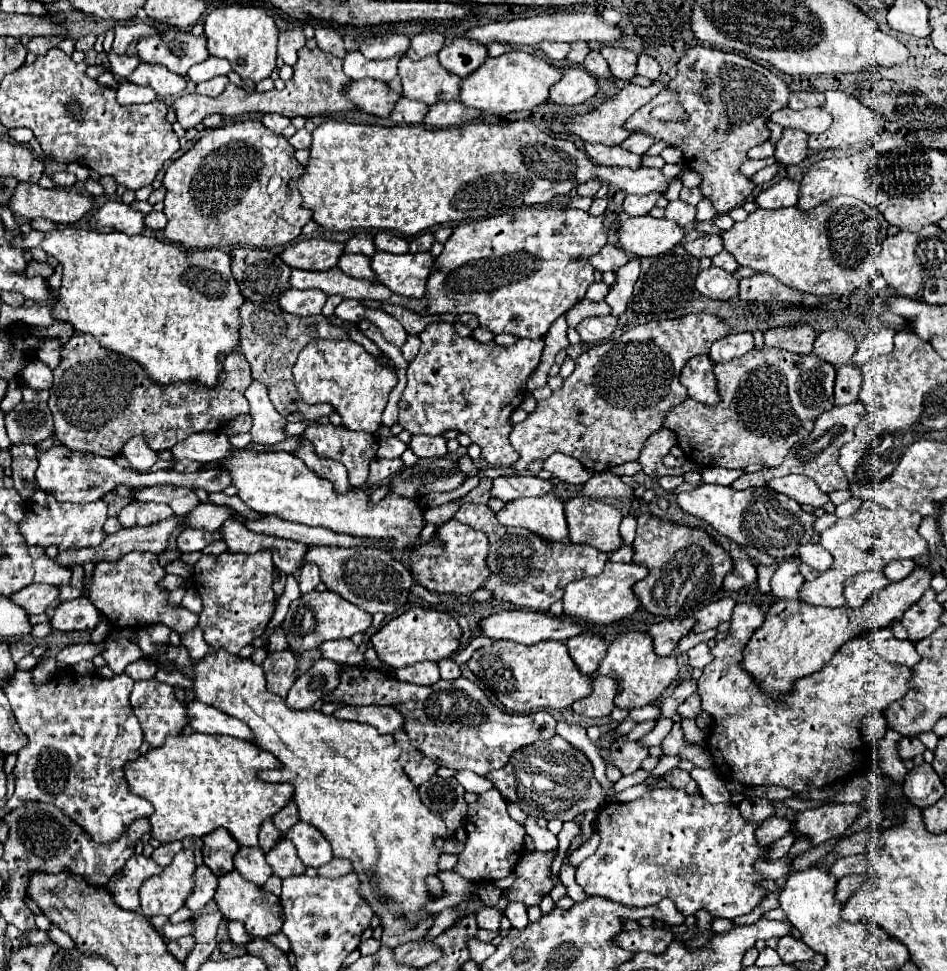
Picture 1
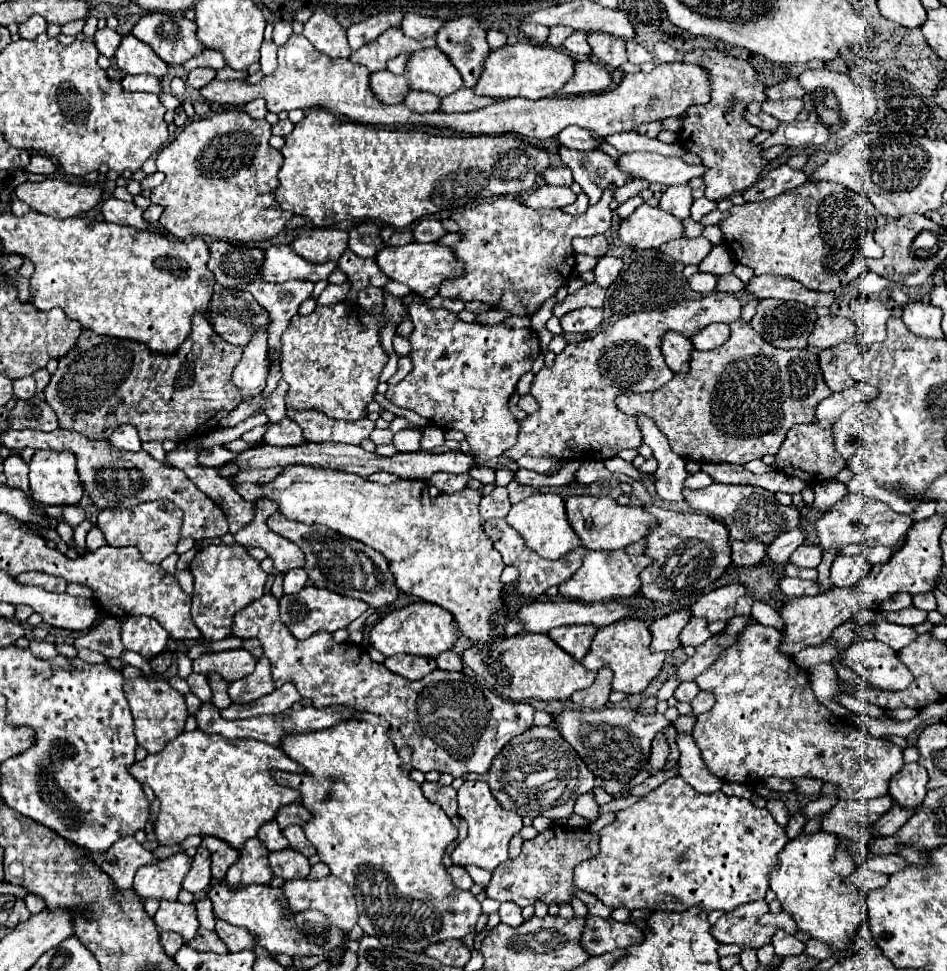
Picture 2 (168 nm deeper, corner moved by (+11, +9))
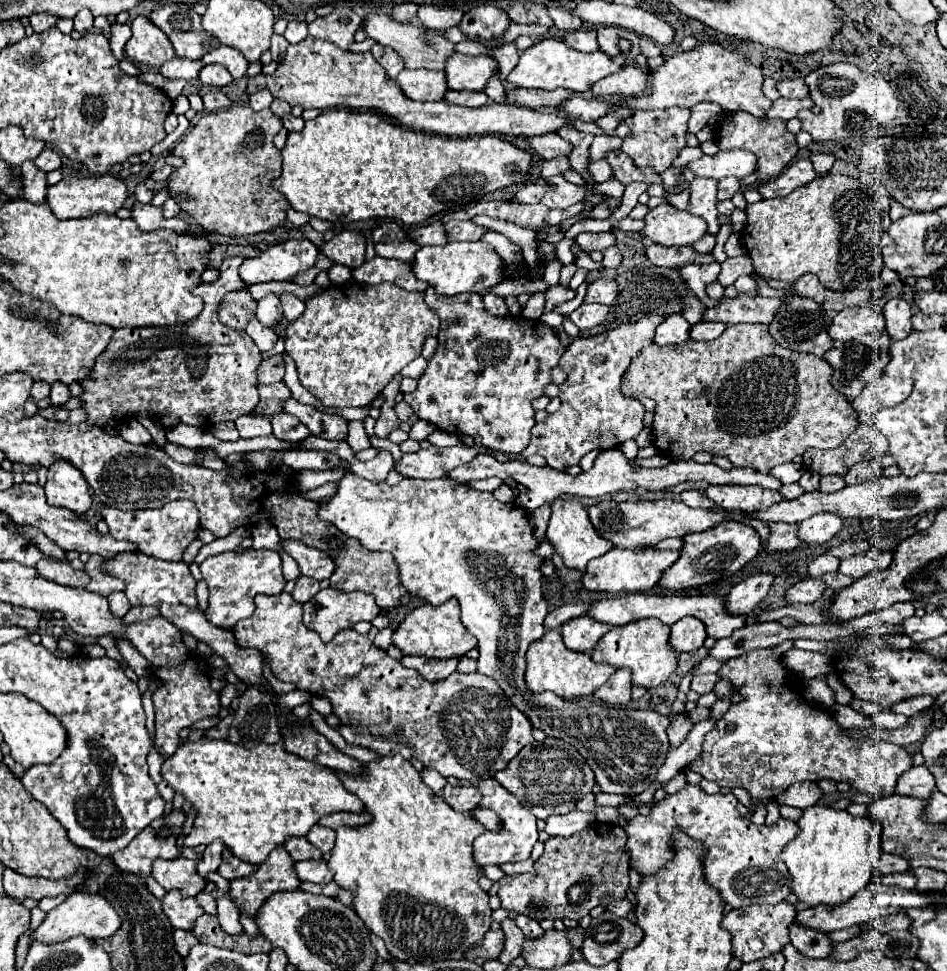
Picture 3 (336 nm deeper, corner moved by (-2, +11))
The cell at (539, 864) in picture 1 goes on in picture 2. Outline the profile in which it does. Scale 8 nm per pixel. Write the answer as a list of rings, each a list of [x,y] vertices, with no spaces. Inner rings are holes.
[[[548,828],[544,832],[540,832],[534,840],[524,842],[522,846],[522,854],[514,860],[506,860],[504,864],[500,864],[500,868],[496,868],[492,872],[492,878],[486,886],[486,896],[498,902],[514,902],[520,908],[536,904],[536,902],[544,902],[546,906],[550,904],[570,904],[574,898],[580,898],[586,908],[590,910],[590,914],[596,914],[600,918],[610,918],[610,908],[598,900],[596,896],[592,896],[590,892],[578,890],[574,884],[574,866],[596,856],[596,852],[600,852],[598,848],[600,842],[600,834],[598,832],[590,832],[588,828]]]

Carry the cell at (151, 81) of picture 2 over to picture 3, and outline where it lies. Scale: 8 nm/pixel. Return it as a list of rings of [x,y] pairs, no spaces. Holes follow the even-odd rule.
[[[173,58],[165,66],[159,68],[159,74],[167,80],[193,80],[199,76],[199,70],[203,68],[201,60],[185,60],[185,58]]]

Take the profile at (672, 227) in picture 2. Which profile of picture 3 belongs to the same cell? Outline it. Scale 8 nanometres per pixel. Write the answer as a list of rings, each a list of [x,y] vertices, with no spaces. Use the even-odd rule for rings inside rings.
[[[671,204],[647,212],[643,236],[661,246],[691,246],[707,232],[707,222]]]

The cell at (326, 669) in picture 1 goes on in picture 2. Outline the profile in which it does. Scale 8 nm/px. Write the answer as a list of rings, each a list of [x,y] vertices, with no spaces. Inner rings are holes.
[[[284,684],[280,690],[274,690],[272,694],[254,700],[252,704],[232,704],[226,710],[220,710],[220,716],[224,716],[224,720],[234,720],[234,718],[252,718],[252,716],[262,716],[262,714],[278,714],[288,710],[294,702],[300,702],[300,694],[294,688],[294,684]]]

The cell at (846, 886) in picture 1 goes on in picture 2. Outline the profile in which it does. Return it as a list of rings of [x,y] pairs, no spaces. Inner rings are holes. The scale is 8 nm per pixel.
[[[858,868],[852,876],[848,876],[846,882],[858,886],[860,896],[865,898],[868,891],[882,888],[888,882],[888,876],[880,874],[880,872],[874,872],[874,870],[868,870],[868,868]]]

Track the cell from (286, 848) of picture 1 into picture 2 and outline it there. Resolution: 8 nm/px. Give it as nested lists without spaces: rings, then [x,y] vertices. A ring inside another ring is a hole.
[[[292,848],[288,852],[270,852],[270,868],[274,876],[282,876],[284,880],[298,880],[310,874],[308,858]]]

